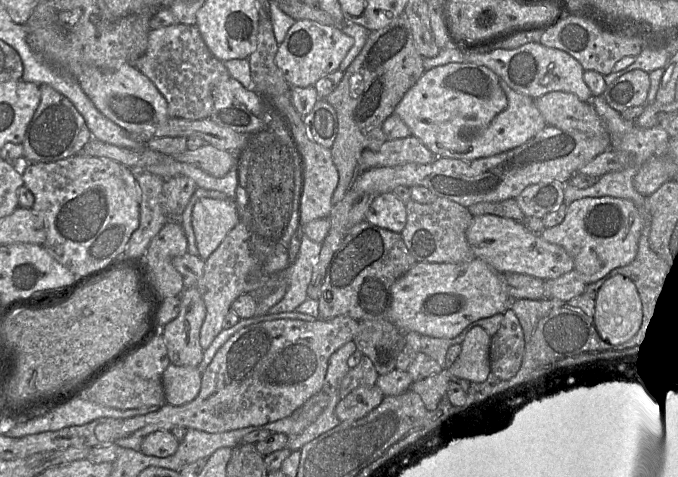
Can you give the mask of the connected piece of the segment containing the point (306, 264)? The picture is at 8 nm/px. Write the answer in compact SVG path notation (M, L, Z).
M306 235L302 237L296 260L277 274L284 278L288 288L284 297L271 307L269 313L295 311L300 304L308 299L307 288L320 251L321 243L314 242Z

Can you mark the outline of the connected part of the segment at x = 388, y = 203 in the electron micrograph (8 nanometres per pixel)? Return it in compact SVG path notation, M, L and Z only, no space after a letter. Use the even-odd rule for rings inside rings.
M392 192L379 194L371 202L366 220L375 226L401 233L406 224L406 205Z

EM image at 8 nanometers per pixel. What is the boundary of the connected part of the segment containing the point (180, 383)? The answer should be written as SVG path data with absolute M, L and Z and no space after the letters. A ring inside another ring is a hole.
M169 364L161 377L166 403L181 406L191 402L200 391L201 380L197 367Z

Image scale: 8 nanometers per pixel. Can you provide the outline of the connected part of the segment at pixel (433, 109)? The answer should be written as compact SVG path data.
M448 63L425 71L394 113L436 157L474 160L516 148L547 124L534 99L510 88L483 65Z

